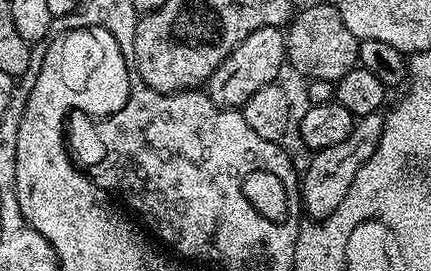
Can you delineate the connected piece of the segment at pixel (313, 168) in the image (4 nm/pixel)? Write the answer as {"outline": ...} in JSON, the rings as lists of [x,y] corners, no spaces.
{"outline":[[[383,112],[371,113],[365,117],[359,118],[353,124],[350,135],[342,139],[342,143],[334,143],[334,147],[317,149],[311,154],[312,162],[308,165],[308,170],[303,170],[300,182],[300,199],[302,209],[305,214],[308,213],[313,222],[319,223],[325,221],[329,215],[346,199],[346,191],[350,191],[350,183],[354,183],[354,175],[370,159],[370,155],[378,147],[380,136],[384,130]]]}

